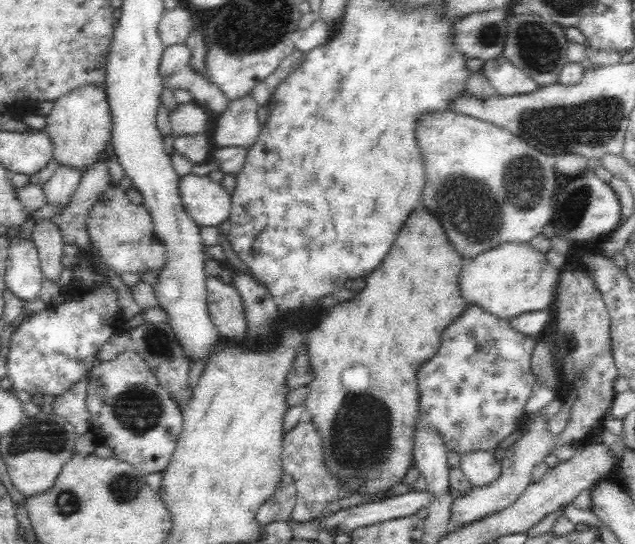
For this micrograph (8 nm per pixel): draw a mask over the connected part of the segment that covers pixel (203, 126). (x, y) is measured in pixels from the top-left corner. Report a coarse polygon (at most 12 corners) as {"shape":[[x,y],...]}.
{"shape":[[194,101],[169,117],[175,136],[203,134],[207,113]]}

